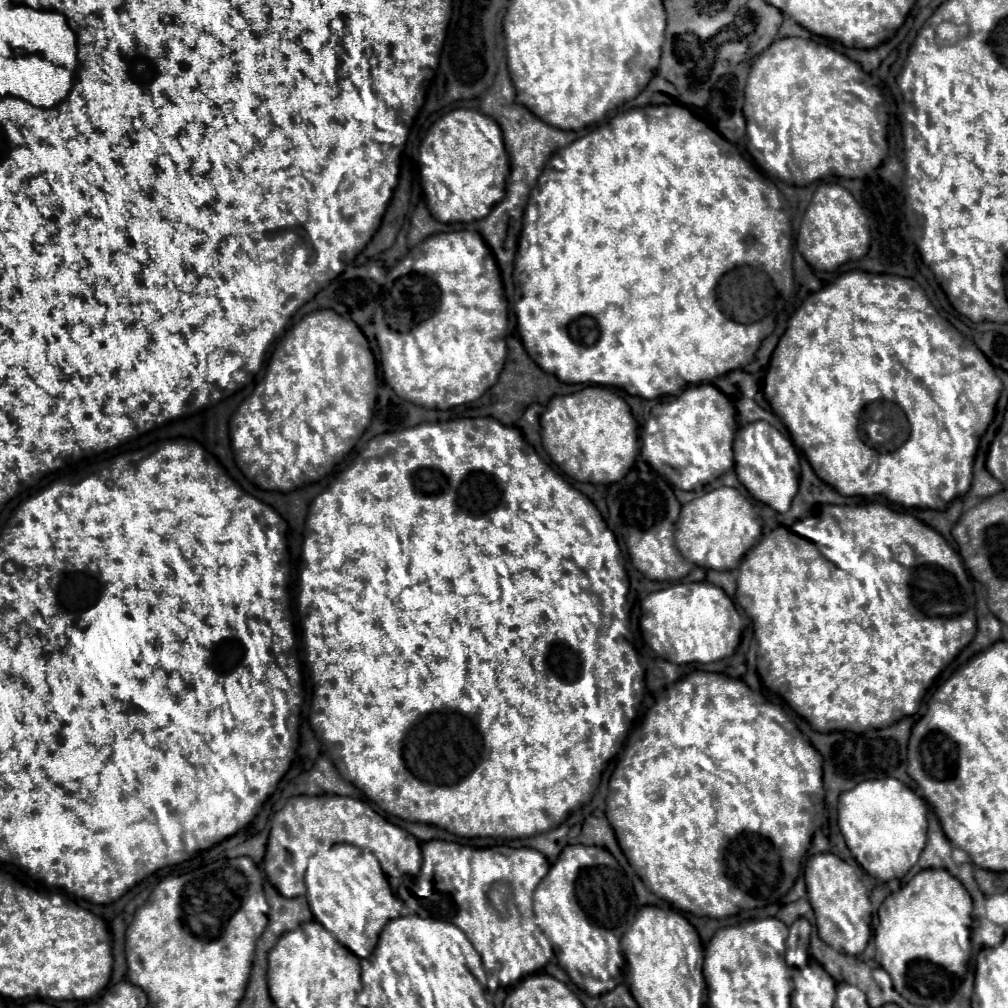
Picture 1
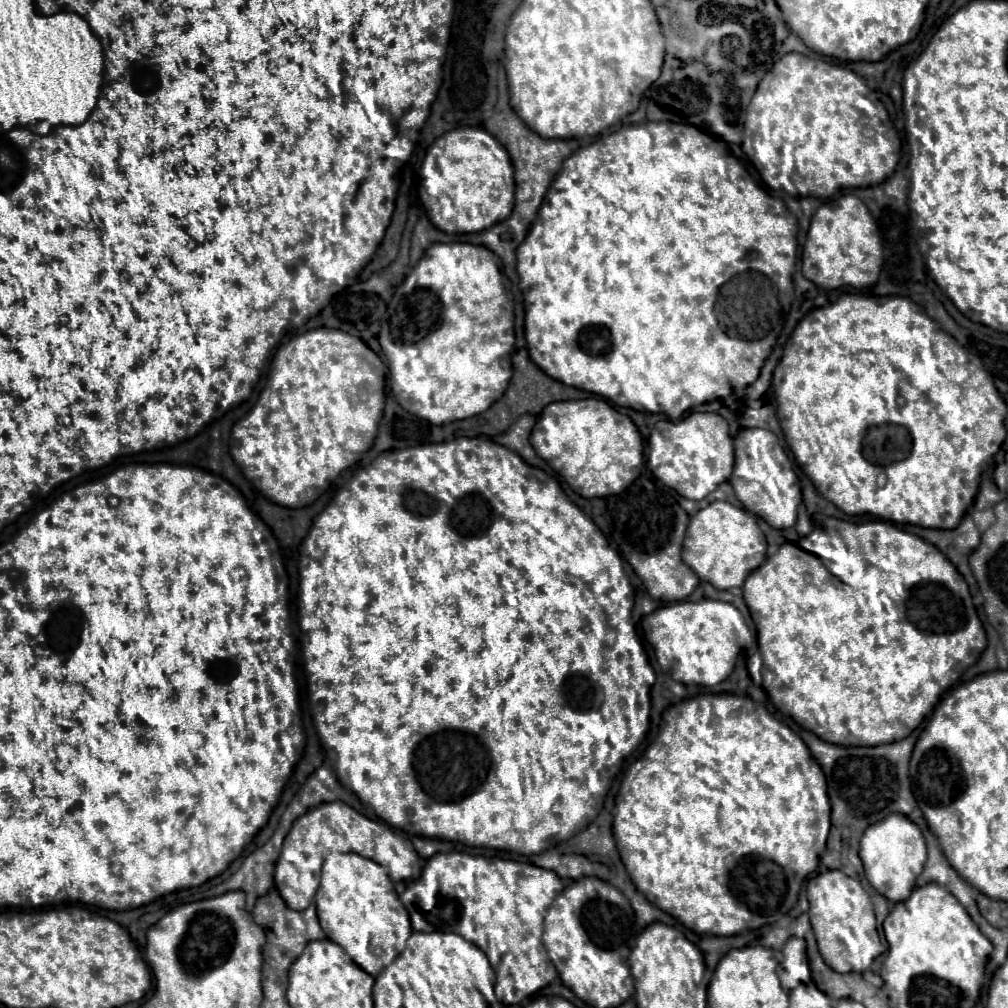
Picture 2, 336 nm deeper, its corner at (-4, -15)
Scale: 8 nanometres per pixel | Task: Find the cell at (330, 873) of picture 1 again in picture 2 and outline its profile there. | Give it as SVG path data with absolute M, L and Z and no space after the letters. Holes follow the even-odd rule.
M358 853L326 857L322 865L322 881L316 893L316 909L326 937L338 943L352 961L372 977L404 951L406 939L412 935L408 911L398 899L386 869Z

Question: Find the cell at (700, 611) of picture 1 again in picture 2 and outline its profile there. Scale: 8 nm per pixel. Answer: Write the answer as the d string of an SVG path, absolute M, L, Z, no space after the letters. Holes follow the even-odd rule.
M680 601L646 615L642 625L646 627L646 639L652 643L660 667L674 681L710 687L724 681L734 671L736 657L740 653L730 613L732 605L722 601Z

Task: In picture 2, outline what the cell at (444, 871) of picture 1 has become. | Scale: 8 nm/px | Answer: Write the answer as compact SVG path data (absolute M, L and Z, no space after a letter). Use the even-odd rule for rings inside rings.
M452 851L452 853L436 853L426 861L426 867L420 879L414 881L412 885L412 893L418 903L416 907L420 907L424 917L438 931L458 933L486 953L496 973L494 989L498 1001L504 1005L514 1005L526 999L528 995L534 995L536 991L544 989L558 975L556 967L552 967L552 961L546 955L542 941L544 915L550 903L556 899L556 895L560 895L560 891L567 886L554 871L548 871L530 863L518 863L518 861L500 859L500 857L496 859L470 857L466 853Z

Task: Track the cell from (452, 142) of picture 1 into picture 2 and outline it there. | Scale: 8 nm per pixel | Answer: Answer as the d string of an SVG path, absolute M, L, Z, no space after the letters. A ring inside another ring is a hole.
M458 127L438 137L426 153L420 177L419 198L426 215L446 233L478 233L512 213L514 169L510 155L480 127Z

